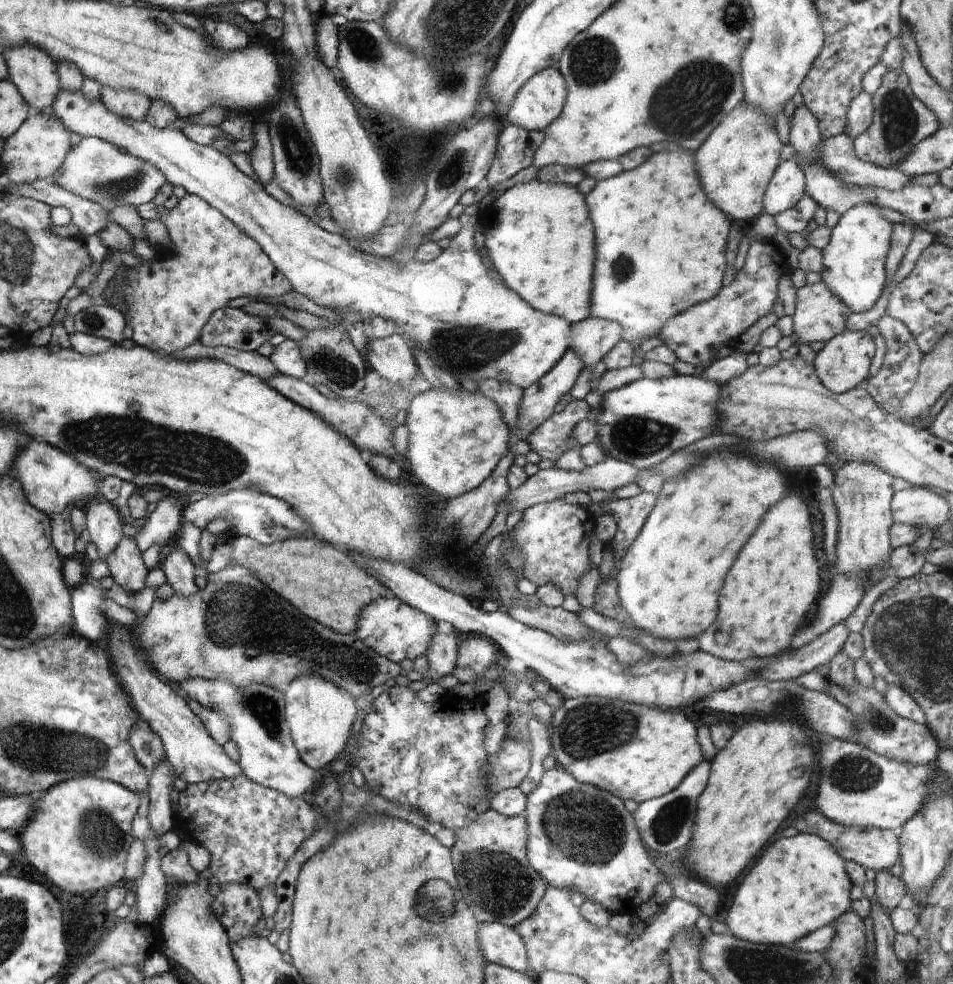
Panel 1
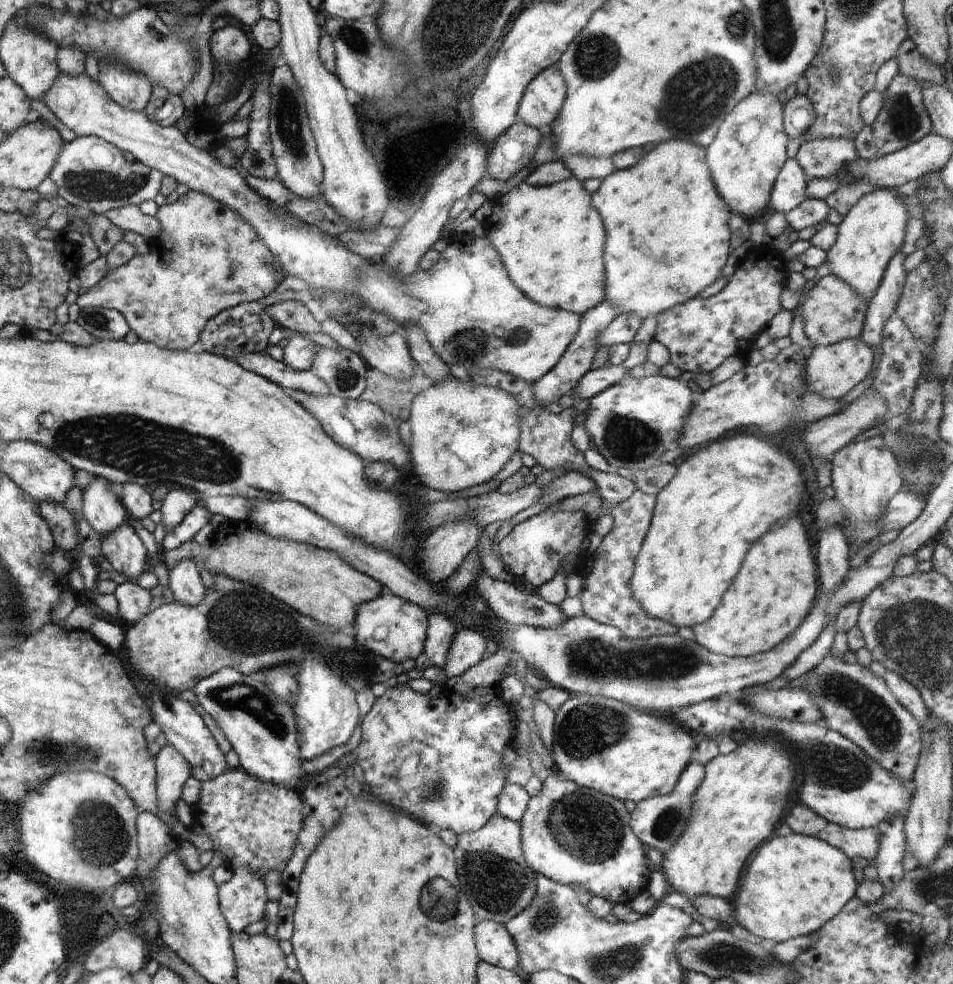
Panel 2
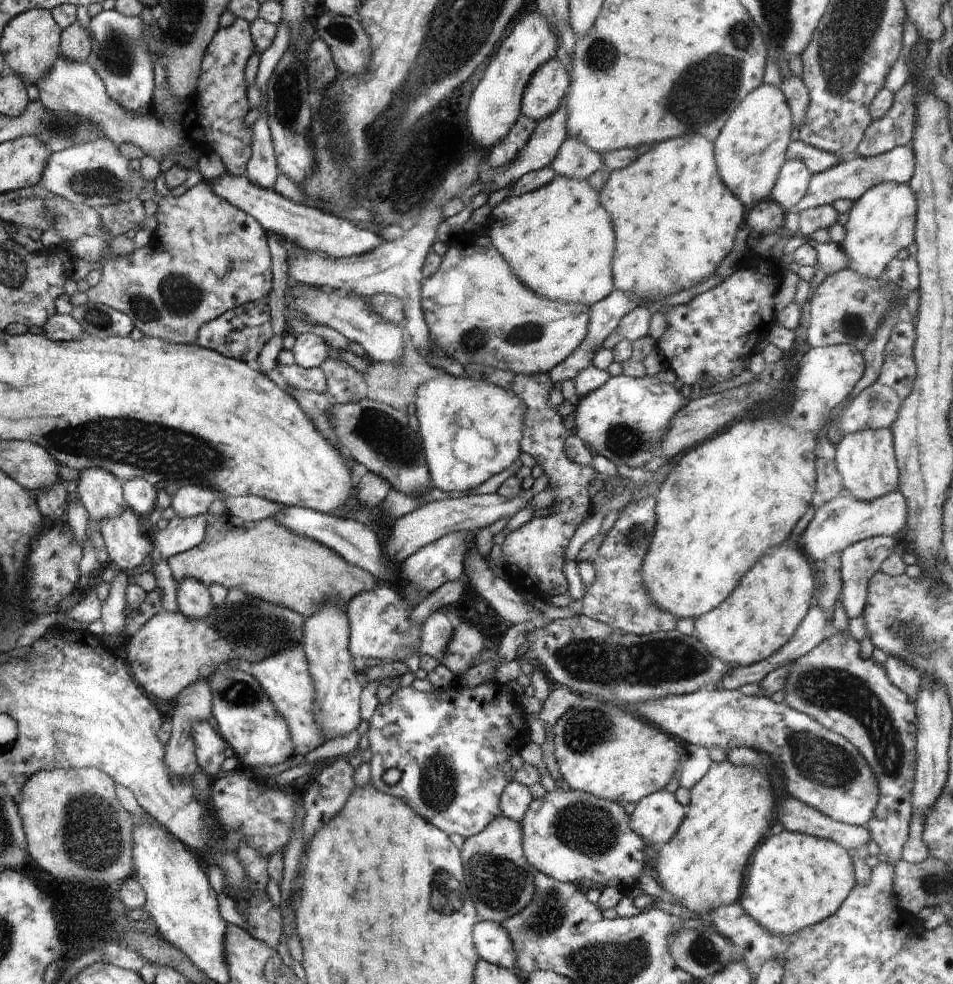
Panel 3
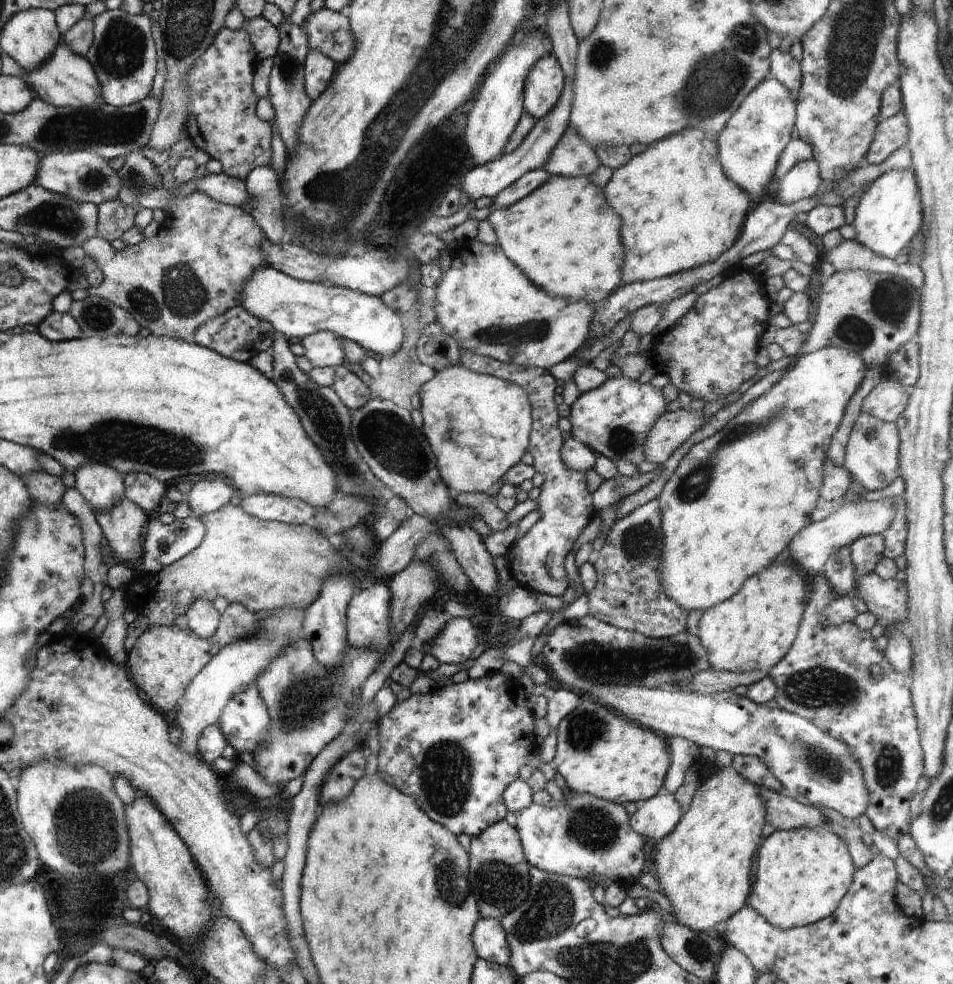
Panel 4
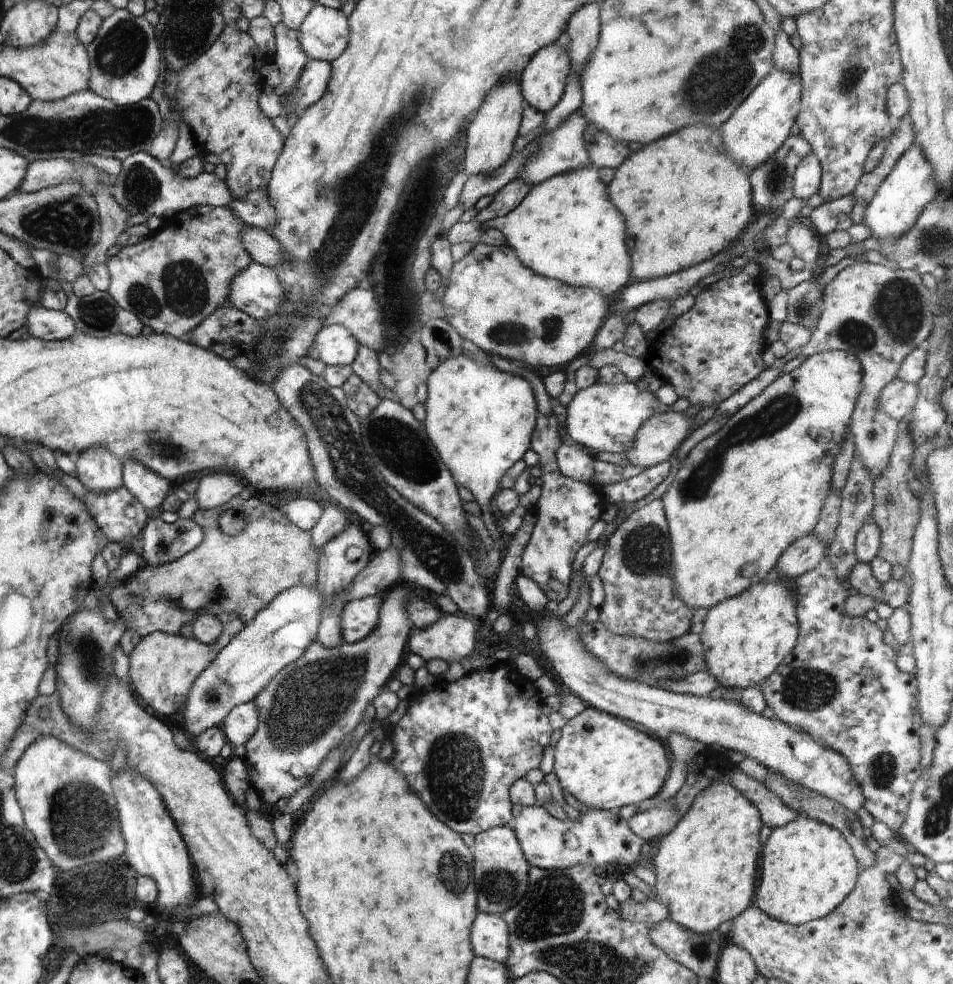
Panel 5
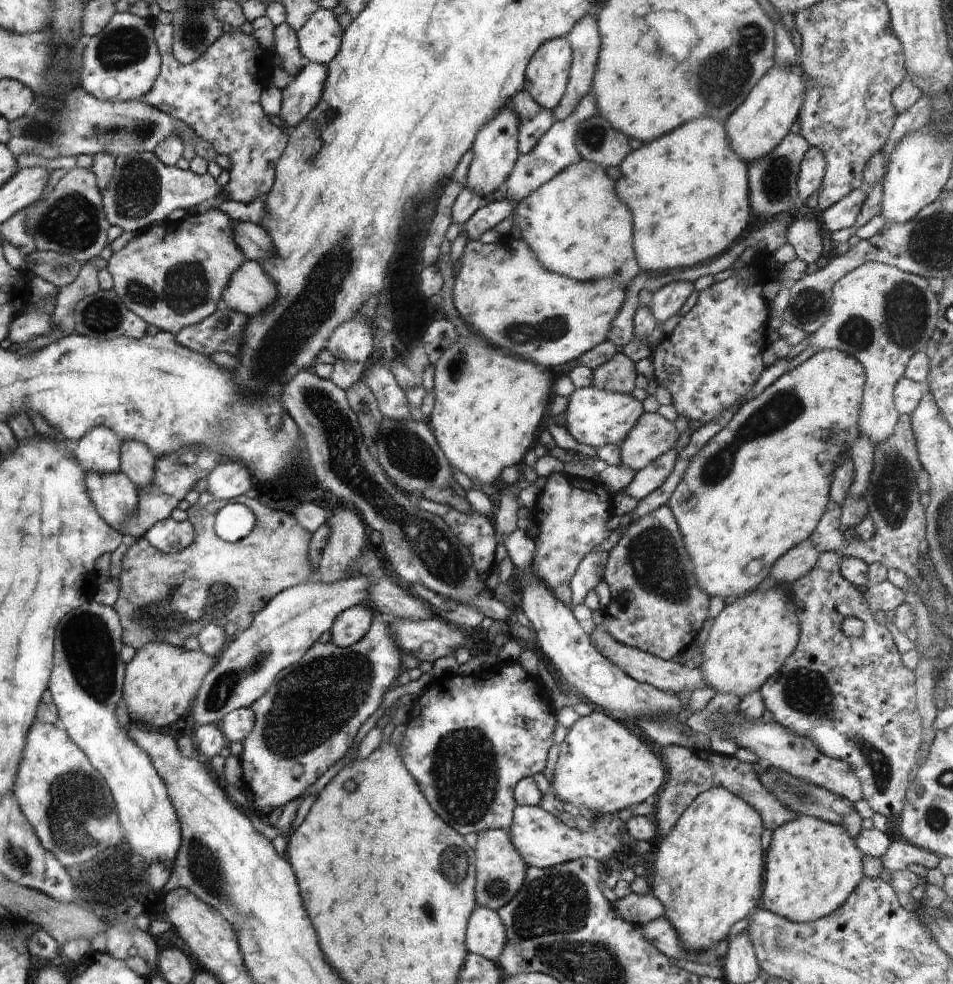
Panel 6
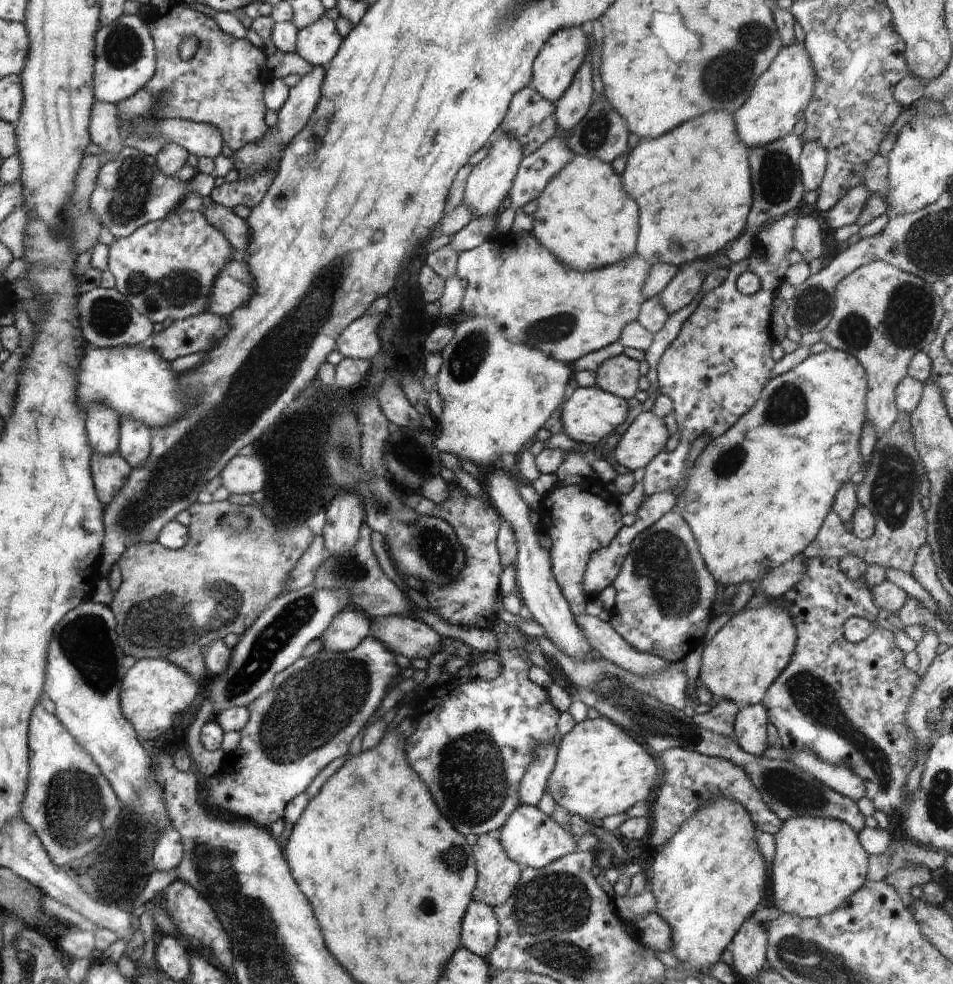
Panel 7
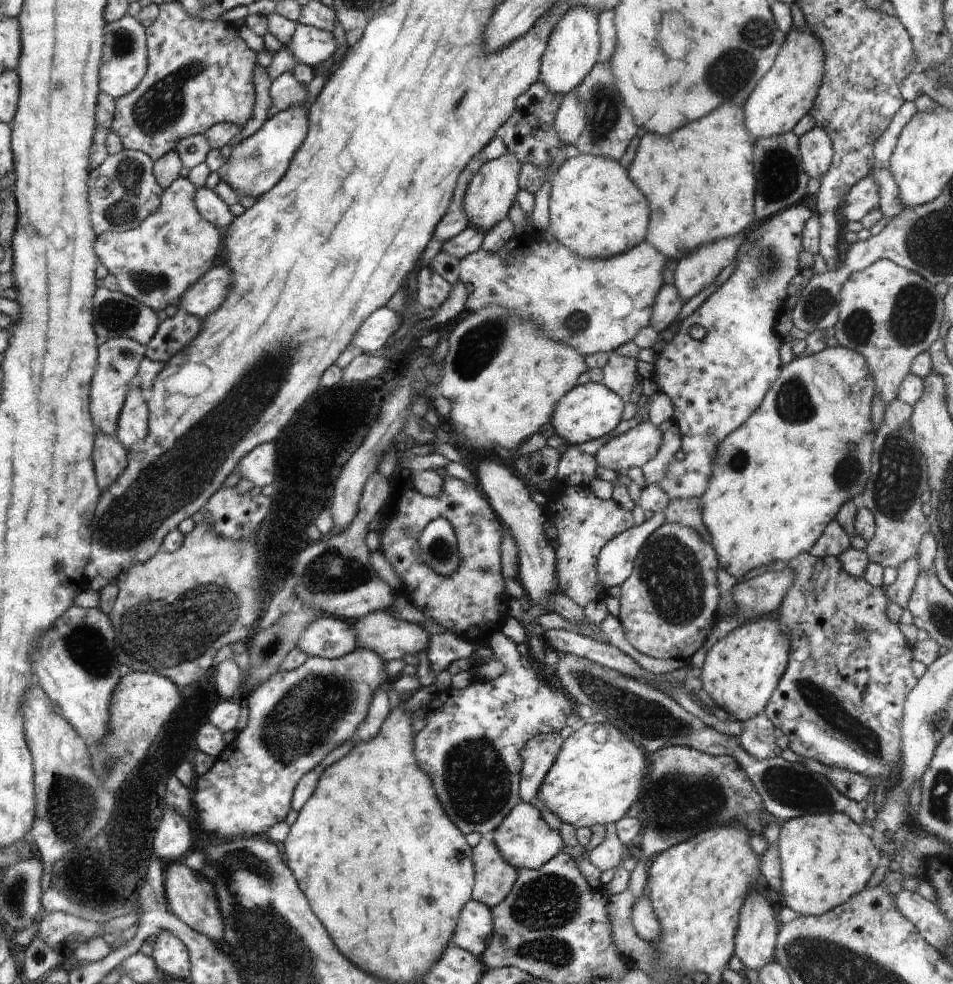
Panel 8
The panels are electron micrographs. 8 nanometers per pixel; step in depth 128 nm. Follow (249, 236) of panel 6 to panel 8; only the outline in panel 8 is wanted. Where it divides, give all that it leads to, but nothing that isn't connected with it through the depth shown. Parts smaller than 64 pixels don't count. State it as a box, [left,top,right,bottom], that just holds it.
[193,186,235,228]

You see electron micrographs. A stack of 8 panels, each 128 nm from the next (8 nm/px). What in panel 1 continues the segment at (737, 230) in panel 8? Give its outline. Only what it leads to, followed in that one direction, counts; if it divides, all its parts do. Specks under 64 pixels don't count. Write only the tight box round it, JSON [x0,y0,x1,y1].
[585,144,732,344]

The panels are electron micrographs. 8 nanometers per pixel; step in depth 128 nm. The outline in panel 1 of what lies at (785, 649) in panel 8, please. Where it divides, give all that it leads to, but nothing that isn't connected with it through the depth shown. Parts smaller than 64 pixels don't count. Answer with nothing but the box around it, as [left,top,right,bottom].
[697,494,820,662]

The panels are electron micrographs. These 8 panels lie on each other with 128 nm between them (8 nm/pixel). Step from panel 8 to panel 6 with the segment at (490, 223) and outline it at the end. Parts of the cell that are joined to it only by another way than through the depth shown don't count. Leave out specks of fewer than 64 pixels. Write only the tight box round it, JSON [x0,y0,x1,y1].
[466,100,518,197]

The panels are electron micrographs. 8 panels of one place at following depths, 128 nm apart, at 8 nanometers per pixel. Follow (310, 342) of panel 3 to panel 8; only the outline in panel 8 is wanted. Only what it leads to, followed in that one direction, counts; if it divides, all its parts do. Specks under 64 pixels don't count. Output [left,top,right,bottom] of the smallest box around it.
[351,307,402,355]

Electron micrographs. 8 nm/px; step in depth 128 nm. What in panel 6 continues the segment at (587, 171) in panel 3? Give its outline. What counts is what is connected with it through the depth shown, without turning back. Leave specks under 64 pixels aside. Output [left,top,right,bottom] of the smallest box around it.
[503,91,598,205]

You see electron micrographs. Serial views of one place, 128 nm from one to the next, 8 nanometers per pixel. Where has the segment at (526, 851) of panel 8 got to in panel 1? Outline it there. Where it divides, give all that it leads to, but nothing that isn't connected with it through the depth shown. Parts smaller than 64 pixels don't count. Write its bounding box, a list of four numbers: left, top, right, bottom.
[524,766,667,916]

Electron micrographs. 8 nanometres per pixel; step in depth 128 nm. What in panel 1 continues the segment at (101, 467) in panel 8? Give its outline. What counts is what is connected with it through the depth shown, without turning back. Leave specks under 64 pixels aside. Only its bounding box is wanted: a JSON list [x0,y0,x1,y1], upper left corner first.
[106,536,148,592]

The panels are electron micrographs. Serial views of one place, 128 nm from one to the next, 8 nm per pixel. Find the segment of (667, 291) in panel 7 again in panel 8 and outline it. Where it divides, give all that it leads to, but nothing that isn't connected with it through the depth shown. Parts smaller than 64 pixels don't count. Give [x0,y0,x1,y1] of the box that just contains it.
[674,233,746,303]

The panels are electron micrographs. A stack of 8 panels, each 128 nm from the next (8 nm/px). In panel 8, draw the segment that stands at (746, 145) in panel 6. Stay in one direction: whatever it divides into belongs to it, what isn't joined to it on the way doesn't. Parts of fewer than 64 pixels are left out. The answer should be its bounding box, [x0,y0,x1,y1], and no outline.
[743,28,825,138]

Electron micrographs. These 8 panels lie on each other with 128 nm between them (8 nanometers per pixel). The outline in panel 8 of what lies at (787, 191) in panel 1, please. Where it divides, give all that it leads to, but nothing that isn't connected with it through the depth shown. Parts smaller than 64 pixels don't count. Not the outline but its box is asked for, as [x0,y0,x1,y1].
[799,126,833,178]

